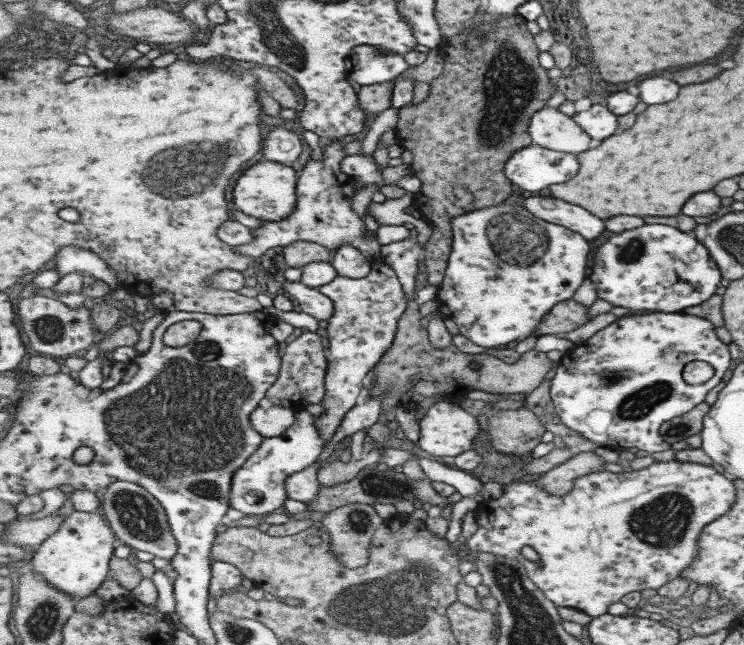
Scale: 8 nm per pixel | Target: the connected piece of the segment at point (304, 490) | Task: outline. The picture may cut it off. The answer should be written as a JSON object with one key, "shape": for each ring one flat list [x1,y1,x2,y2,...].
{"shape":[[320,461,313,463,310,467,286,480,289,502,303,505,319,498,321,488,318,479,318,466,320,466]]}

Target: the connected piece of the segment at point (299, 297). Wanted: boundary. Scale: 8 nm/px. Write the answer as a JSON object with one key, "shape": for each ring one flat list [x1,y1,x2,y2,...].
{"shape":[[302,281,284,282,289,295,297,300,300,310,313,316,317,320,329,321,335,312,335,303,319,289,309,288]]}

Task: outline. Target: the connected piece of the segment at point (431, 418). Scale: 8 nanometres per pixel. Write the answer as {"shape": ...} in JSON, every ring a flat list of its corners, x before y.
{"shape":[[446,399,432,405,419,421,419,425,421,430,418,446,433,456,441,457,456,457,473,449,478,436,483,432,477,417,463,410,457,401]]}

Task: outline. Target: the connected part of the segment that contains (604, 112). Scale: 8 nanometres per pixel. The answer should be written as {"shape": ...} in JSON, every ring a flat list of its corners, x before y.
{"shape":[[604,101,591,105,585,111,575,113,573,117,586,129,591,138,597,140,605,140,605,138,613,136,619,126,618,116,607,108]]}

